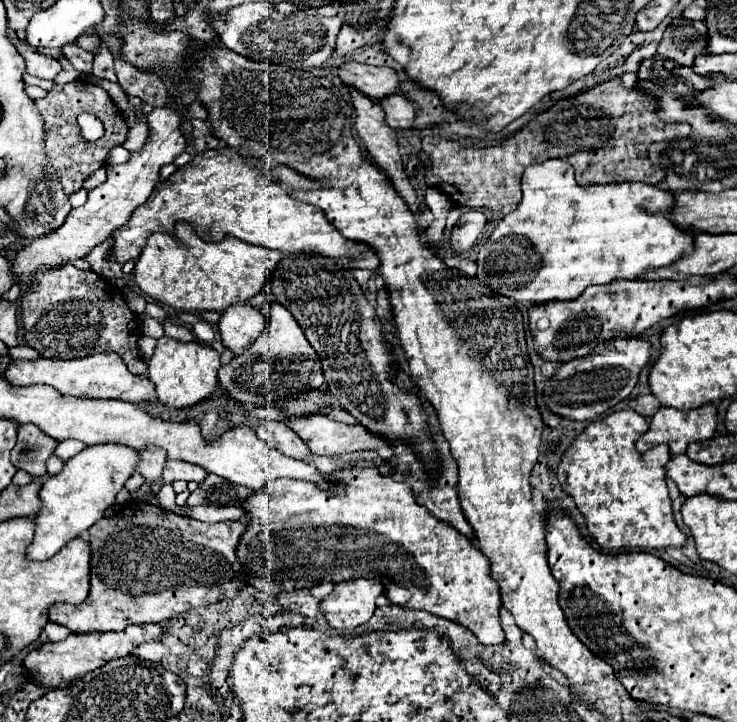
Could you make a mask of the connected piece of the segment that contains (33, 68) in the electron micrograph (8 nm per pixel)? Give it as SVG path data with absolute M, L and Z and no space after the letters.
M21 41L21 43L17 45L17 51L19 51L19 53L25 57L25 61L27 61L27 73L31 73L31 75L35 75L35 77L55 81L55 77L63 71L63 67L59 65L57 59L39 55L39 53L33 51L31 47L27 47L25 41Z

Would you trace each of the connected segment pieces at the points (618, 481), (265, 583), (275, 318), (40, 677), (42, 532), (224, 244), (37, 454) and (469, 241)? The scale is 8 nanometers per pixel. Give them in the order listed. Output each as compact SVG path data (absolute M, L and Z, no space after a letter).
M631 409L615 411L591 423L559 463L557 479L563 491L575 499L591 537L603 549L663 549L683 547L687 541L675 525L665 483L665 467L671 459L669 447L657 445L647 453L639 453L635 441L645 431L645 417Z
M361 461L357 465L347 465L327 479L345 483L347 493L343 497L329 497L311 481L277 479L249 497L249 521L237 547L237 559L243 565L249 585L267 593L305 589L321 581L341 583L355 577L369 577L383 583L389 601L395 605L421 609L455 621L467 627L483 645L499 645L505 641L505 633L499 623L501 591L491 579L487 557L473 547L467 537L435 519L417 503L413 489L407 483L381 475L373 463Z
M271 303L267 313L267 327L255 339L255 343L239 357L233 357L229 365L219 369L221 387L239 403L261 403L273 405L277 399L301 391L311 391L323 385L323 371L317 351L305 339L301 325L293 315L281 307L281 303Z
M129 625L121 633L85 633L85 635L69 635L63 641L49 641L39 649L31 651L23 663L31 675L31 679L43 687L69 687L77 683L89 671L95 671L109 663L111 659L119 659L129 655L135 647L145 641L159 641L161 639L161 625Z
M93 445L65 461L59 475L49 477L41 487L43 509L35 517L35 537L27 547L27 557L43 561L53 557L67 541L83 535L95 525L105 509L115 505L117 493L125 487L125 481L135 473L139 453L125 445Z
M187 221L175 223L171 233L155 233L147 239L135 263L135 283L149 297L181 311L225 311L225 307L249 301L267 283L269 273L277 267L281 251L243 243L237 237L223 241L203 241Z
M19 425L17 445L11 451L11 463L17 469L25 469L33 477L43 477L47 473L45 461L57 449L57 441L41 433L33 425Z
M468 209L463 212L459 221L457 221L457 225L453 227L453 233L451 233L451 239L449 239L451 249L455 253L469 251L477 243L485 225L487 225L487 217L481 211Z

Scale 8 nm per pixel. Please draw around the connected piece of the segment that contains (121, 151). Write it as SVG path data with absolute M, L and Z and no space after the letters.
M121 146L114 147L106 160L106 165L113 166L115 164L126 163L129 160L130 153Z

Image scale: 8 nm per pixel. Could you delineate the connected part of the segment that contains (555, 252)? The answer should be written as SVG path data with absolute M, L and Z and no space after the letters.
M543 161L543 163L537 163L537 165L529 165L523 173L523 179L521 179L521 189L523 189L523 199L521 199L521 205L505 215L499 225L495 227L493 235L489 237L489 241L479 249L479 257L477 257L477 279L481 283L485 283L491 291L499 293L499 295L505 295L505 297L511 297L515 301L521 301L521 303L527 303L527 301L533 301L533 303L547 303L547 301L565 301L565 299L575 299L583 293L585 287L589 285L603 285L603 283L611 283L611 281L617 281L617 279L637 279L641 277L643 273L647 273L649 269L659 269L659 267L665 267L665 265L671 265L673 261L689 255L695 247L695 235L693 231L689 229L681 229L677 227L669 215L673 213L673 207L675 207L675 197L673 193L657 187L657 185L647 185L647 183L607 183L607 185L589 185L589 187L581 187L575 183L575 177L573 177L573 169L567 167L565 161Z

